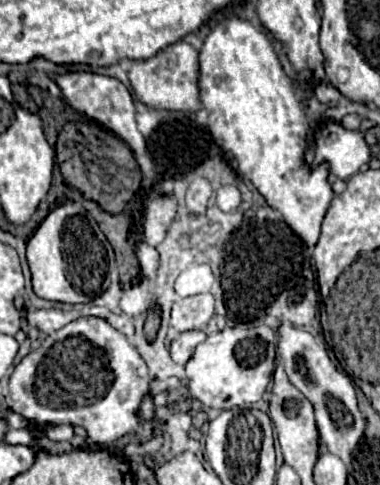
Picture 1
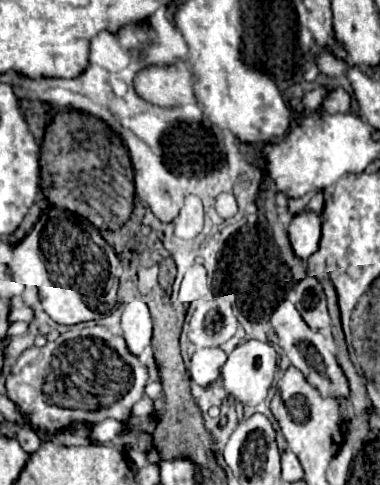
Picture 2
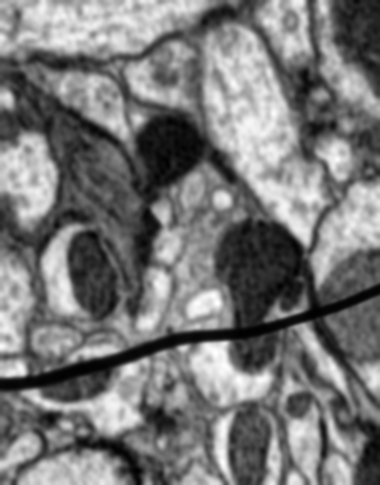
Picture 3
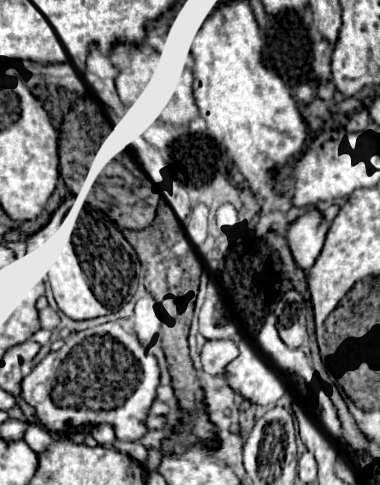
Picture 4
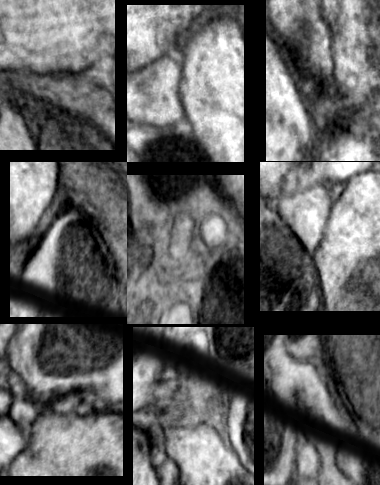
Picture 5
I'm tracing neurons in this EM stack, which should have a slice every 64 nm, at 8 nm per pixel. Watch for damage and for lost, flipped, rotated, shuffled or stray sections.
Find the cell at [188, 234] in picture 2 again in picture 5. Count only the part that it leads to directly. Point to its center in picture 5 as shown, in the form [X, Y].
[182, 234]

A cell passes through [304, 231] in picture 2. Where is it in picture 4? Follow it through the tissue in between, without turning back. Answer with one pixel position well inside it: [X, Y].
[308, 234]

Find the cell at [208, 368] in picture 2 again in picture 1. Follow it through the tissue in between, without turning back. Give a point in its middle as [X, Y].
[182, 349]

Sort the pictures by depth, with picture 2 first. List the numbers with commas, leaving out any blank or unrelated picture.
2, 4, 5, 1, 3

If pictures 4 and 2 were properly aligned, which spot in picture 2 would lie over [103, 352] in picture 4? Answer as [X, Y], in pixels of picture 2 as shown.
[92, 351]

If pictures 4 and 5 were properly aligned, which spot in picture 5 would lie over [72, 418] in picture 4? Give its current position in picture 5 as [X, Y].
[59, 385]

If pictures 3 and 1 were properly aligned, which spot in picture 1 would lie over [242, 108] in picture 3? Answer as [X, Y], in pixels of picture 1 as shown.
[248, 110]

